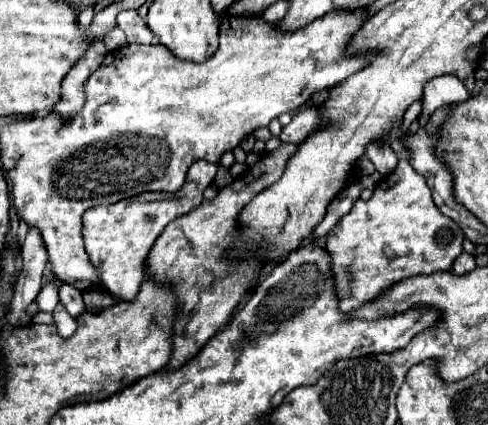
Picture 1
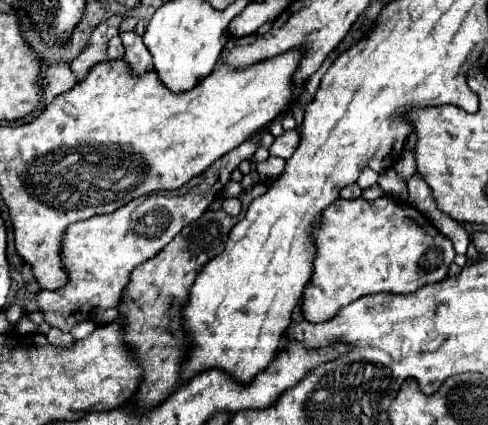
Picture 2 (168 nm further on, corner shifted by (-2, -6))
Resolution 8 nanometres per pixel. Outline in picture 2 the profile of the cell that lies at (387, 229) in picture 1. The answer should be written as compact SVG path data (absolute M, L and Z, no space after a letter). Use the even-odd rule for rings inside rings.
M379 197L375 201L359 199L339 199L331 203L321 219L321 227L315 231L317 239L317 257L313 263L313 281L303 291L301 309L307 321L325 323L333 315L357 301L363 295L371 293L413 293L423 285L437 283L447 277L449 265L455 259L455 249L449 237L439 233L431 221L411 205L401 205L395 199Z

